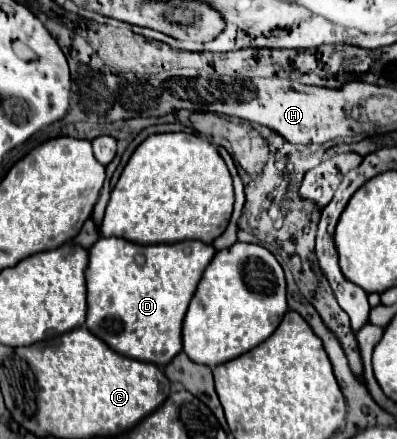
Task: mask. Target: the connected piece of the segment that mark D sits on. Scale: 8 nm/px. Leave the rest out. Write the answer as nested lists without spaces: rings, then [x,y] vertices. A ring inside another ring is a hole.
[[[100,238],[88,254],[86,328],[128,358],[168,364],[182,350],[182,320],[204,268],[216,254],[214,246],[200,240],[144,246],[124,238]]]

